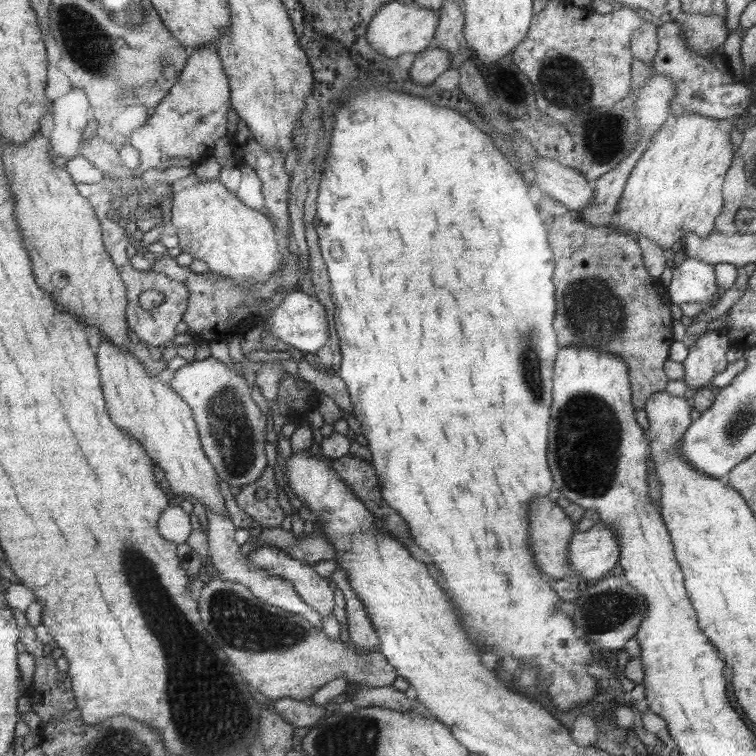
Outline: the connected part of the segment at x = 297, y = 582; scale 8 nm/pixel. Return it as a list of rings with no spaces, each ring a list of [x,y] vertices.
[[[262,546],[251,550],[246,560],[265,573],[286,579],[302,601],[315,610],[321,618],[331,615],[333,594],[327,588],[327,580],[317,576],[311,570],[311,565],[307,566],[300,560],[290,558],[285,551],[273,546]]]

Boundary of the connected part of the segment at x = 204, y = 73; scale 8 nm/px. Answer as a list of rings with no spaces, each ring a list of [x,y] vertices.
[[[215,44],[189,50],[188,62],[181,67],[177,82],[156,106],[146,124],[137,128],[130,144],[139,154],[137,174],[147,168],[163,170],[169,166],[195,166],[212,152],[214,142],[225,136],[230,91]]]

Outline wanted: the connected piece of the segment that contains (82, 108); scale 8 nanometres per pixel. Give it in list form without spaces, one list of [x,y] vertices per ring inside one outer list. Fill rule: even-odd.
[[[71,89],[60,98],[57,98],[53,108],[54,128],[49,138],[52,144],[52,154],[64,157],[67,162],[79,154],[78,146],[82,139],[83,128],[88,118],[91,117],[90,106],[86,95],[81,90]]]

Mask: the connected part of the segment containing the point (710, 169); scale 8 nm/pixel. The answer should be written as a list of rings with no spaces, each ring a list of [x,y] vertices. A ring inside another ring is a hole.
[[[681,114],[673,119],[672,125],[665,123],[647,144],[644,154],[633,166],[623,193],[614,214],[616,229],[620,234],[629,236],[643,235],[654,240],[666,255],[667,264],[672,248],[687,232],[693,232],[699,237],[705,237],[714,230],[713,222],[723,206],[721,186],[725,180],[725,172],[733,160],[733,147],[730,132],[717,128],[717,119],[699,114]]]

